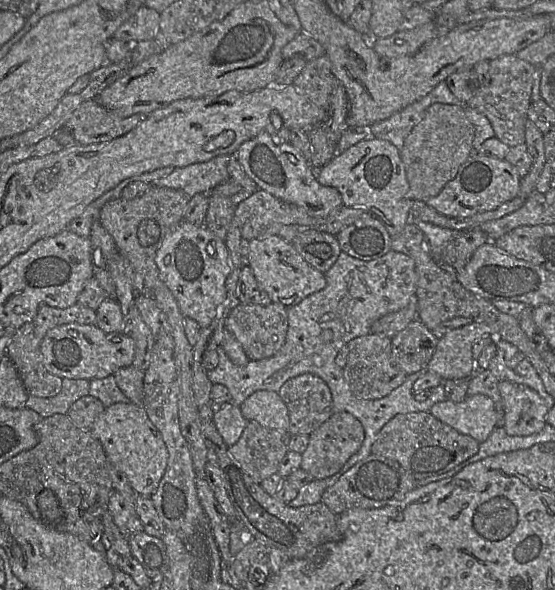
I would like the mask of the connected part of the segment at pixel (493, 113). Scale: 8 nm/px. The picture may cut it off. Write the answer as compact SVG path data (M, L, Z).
M516 55L500 56L489 61L489 65L489 85L481 86L476 96L465 104L488 118L495 137L501 142L509 147L524 144L526 140L525 126L528 120L528 110L532 103L531 95L536 67Z

